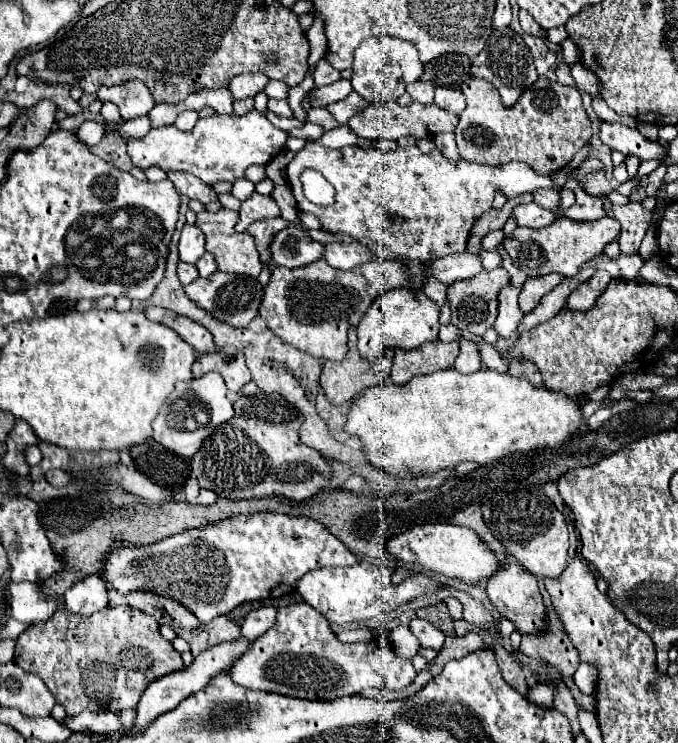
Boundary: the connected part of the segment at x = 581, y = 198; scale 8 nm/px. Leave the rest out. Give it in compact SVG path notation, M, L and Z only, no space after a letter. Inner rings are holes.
M570 181L570 189L576 193L576 203L572 207L564 209L564 213L560 213L562 217L574 219L574 221L594 221L594 219L600 219L600 217L608 215L602 209L602 199L600 197L584 193L574 181Z

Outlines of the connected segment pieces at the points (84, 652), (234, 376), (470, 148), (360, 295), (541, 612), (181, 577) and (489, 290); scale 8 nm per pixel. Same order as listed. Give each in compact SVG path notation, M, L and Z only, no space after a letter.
M106 607L98 613L92 613L90 617L78 617L76 613L68 609L58 609L48 621L30 625L18 639L16 639L16 651L14 661L24 667L28 673L38 675L52 695L56 697L56 703L64 705L68 715L76 715L80 711L122 711L126 707L136 707L142 691L156 681L158 677L164 677L172 671L180 671L184 667L180 653L172 647L170 641L166 641L160 635L160 623L132 607Z
M236 347L216 349L212 353L198 355L192 365L194 377L202 377L208 371L220 373L224 377L226 387L232 393L238 393L240 387L252 379L250 371L246 367L246 361L244 361L244 353L240 353L240 349L236 349Z
M540 77L530 89L524 91L524 95L512 105L506 107L500 99L498 89L480 79L468 79L462 85L462 93L466 95L466 109L460 115L460 121L454 129L456 145L462 159L484 163L484 165L504 165L510 161L522 161L530 165L540 175L550 175L558 169L562 169L590 139L590 121L586 117L586 111L582 109L580 93L574 87L558 85L556 81L550 81L546 77Z
M324 259L296 269L274 267L258 315L264 317L272 333L296 349L312 357L340 361L348 353L350 323L358 323L368 305L384 291L408 287L408 273L404 271L400 261L368 261L352 271L332 269Z
M504 559L504 569L500 569L492 581L488 581L488 597L492 601L492 605L496 607L496 611L500 613L500 617L508 619L514 623L516 631L524 633L524 635L538 635L546 631L546 607L536 583L536 577L524 569L520 569L520 565L514 559Z
M256 513L230 517L218 525L206 525L202 529L190 529L146 547L126 549L118 543L118 547L108 555L108 561L102 567L102 579L120 593L128 593L134 589L152 589L170 595L176 601L184 603L202 623L208 623L218 615L230 613L234 607L246 601L278 599L286 593L292 593L296 581L312 569L356 565L356 561L356 555L314 519L282 513Z
M504 267L494 271L482 271L476 277L470 277L468 281L456 281L448 287L448 303L452 309L452 325L462 331L472 331L476 335L482 335L486 329L490 329L496 321L498 313L498 293L502 287L510 283L508 271Z

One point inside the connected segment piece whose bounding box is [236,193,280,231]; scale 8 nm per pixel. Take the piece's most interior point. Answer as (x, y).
(256, 207)

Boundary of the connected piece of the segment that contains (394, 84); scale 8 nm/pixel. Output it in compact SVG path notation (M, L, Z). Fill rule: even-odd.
M378 35L378 37L366 39L356 47L350 81L354 91L366 101L386 103L386 101L396 101L406 91L406 85L418 81L420 75L422 75L422 69L420 69L418 49L412 43L398 37Z

